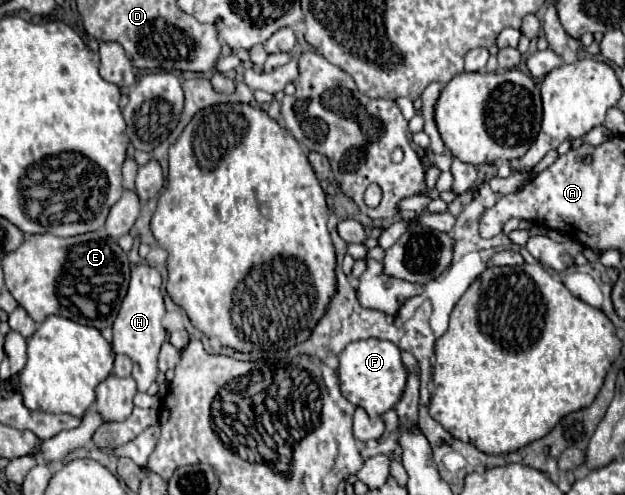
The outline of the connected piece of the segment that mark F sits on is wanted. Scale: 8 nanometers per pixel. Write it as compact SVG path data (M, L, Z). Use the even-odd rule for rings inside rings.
M357 340L347 344L347 348L339 354L339 384L341 394L355 406L363 408L369 416L381 416L387 410L391 410L405 388L407 382L407 370L401 362L399 348L387 340Z

